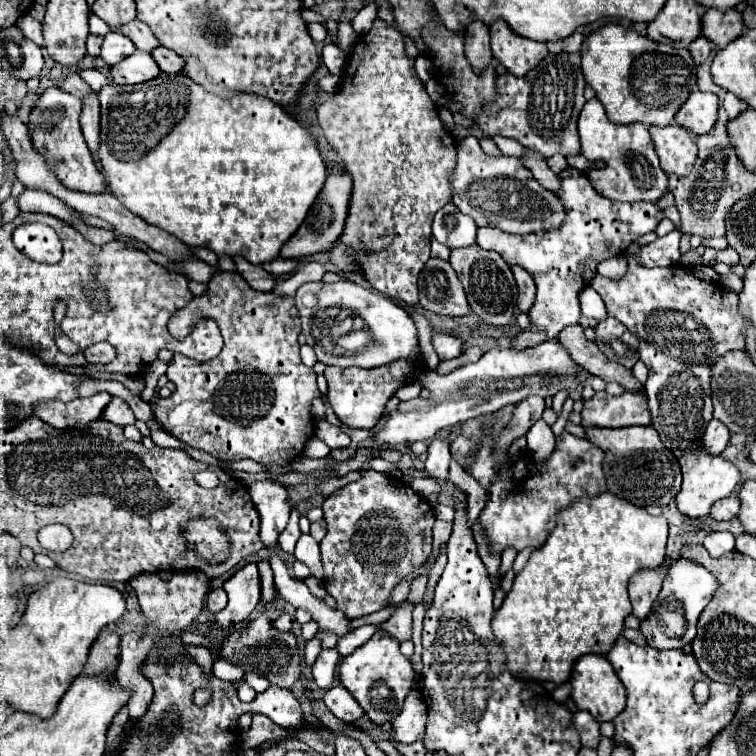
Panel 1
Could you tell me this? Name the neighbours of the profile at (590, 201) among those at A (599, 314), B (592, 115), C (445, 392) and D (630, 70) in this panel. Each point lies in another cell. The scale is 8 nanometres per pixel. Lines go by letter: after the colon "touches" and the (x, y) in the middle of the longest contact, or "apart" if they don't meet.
A: touches (579, 300)
B: touches (614, 199)
C: touches (534, 345)
D: apart

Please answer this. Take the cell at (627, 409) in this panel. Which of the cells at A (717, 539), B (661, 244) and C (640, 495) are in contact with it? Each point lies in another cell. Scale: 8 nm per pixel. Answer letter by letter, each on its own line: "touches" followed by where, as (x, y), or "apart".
A: apart
B: apart
C: touches (618, 428)

